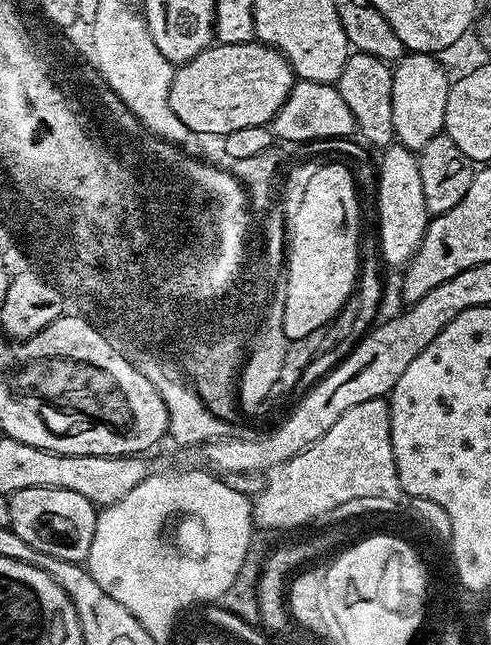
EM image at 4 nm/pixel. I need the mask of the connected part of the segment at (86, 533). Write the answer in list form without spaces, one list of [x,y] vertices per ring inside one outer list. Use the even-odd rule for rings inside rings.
[[[23,488],[8,497],[10,527],[22,542],[34,546],[42,554],[62,558],[75,564],[87,561],[90,542],[94,542],[97,505],[91,504],[82,494],[61,488]]]

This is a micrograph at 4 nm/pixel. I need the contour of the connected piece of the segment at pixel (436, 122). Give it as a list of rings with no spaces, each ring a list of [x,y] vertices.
[[[408,52],[395,61],[392,70],[392,101],[394,102],[395,139],[404,148],[419,150],[430,138],[444,132],[446,98],[450,79],[435,55],[427,52]]]

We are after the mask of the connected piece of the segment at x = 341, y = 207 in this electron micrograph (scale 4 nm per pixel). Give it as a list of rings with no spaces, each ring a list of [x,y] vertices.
[[[324,162],[320,169],[309,178],[304,184],[304,189],[300,192],[300,201],[296,204],[296,213],[292,216],[292,221],[287,221],[286,224],[286,274],[288,272],[288,281],[284,284],[284,297],[282,303],[284,313],[282,314],[282,330],[286,330],[286,338],[289,342],[298,338],[306,338],[306,334],[311,334],[312,331],[318,330],[324,324],[329,324],[336,315],[340,313],[340,307],[348,300],[353,288],[356,287],[356,277],[360,264],[360,212],[356,208],[352,208],[356,204],[356,191],[358,185],[352,178],[352,173],[343,164],[335,162]]]

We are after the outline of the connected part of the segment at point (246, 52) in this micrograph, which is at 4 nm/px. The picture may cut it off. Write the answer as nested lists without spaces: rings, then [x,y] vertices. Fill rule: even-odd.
[[[216,42],[175,69],[170,86],[170,109],[201,138],[227,138],[234,134],[234,130],[271,125],[293,83],[292,67],[278,49],[259,42]]]

